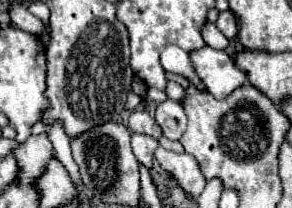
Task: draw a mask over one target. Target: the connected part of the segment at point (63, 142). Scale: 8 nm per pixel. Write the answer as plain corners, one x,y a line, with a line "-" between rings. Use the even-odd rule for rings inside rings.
35,123
33,125
33,135
39,135
39,133
47,133
51,143
53,143
53,149
55,149
55,157
63,163
63,167
69,171
69,177
73,179
73,183
77,183
77,191
83,191
83,183
81,183
81,177
79,177
79,171
77,171
77,163
73,161
71,157
71,145
69,145
69,137
65,135
63,131
63,125
61,123
51,123
51,125
45,125
45,123

